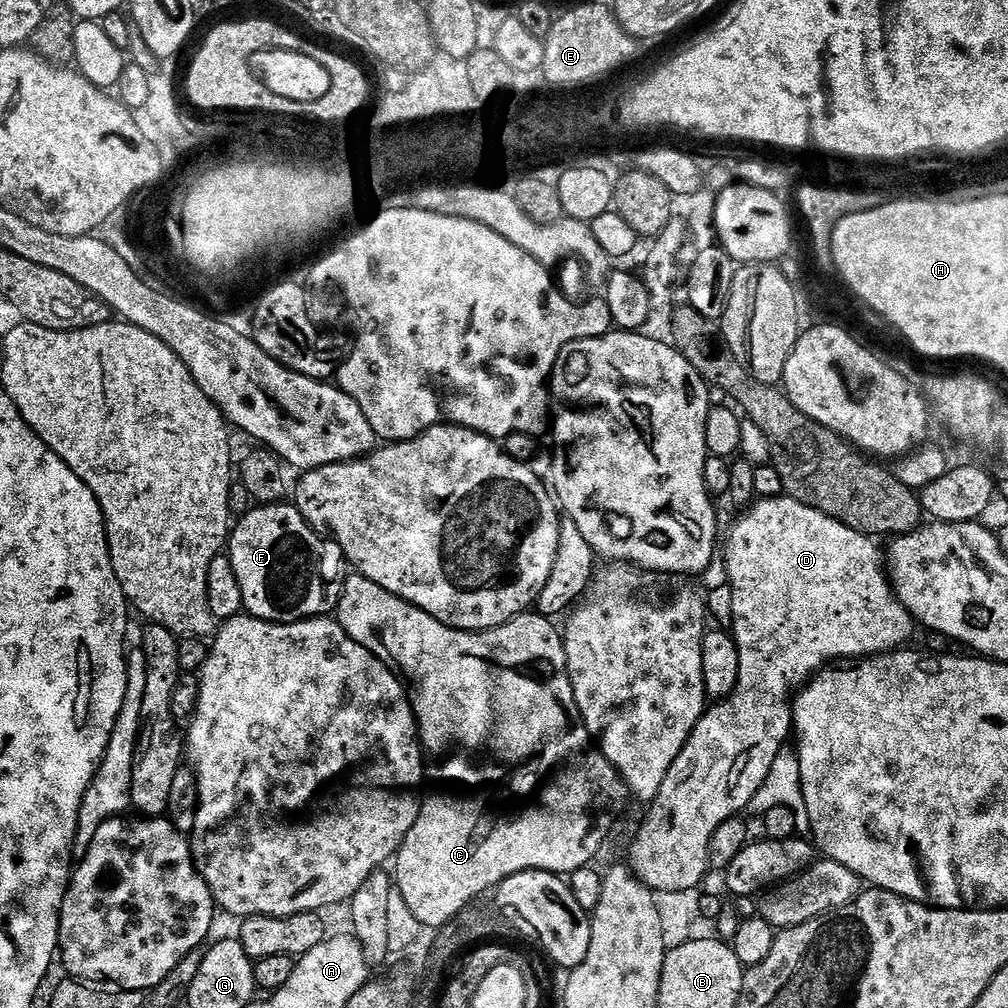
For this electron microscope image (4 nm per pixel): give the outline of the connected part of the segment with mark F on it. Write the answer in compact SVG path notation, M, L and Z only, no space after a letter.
M292 502L252 506L252 509L250 509L249 512L237 522L237 524L235 521L234 527L231 529L228 537L226 555L234 566L234 574L238 574L238 586L242 590L242 602L244 603L243 611L249 616L253 616L259 620L265 620L271 624L297 624L299 620L310 620L323 617L325 615L324 576L320 573L320 540L322 541L321 533L309 526L306 522L306 518L302 518L302 514L296 508L295 503Z

